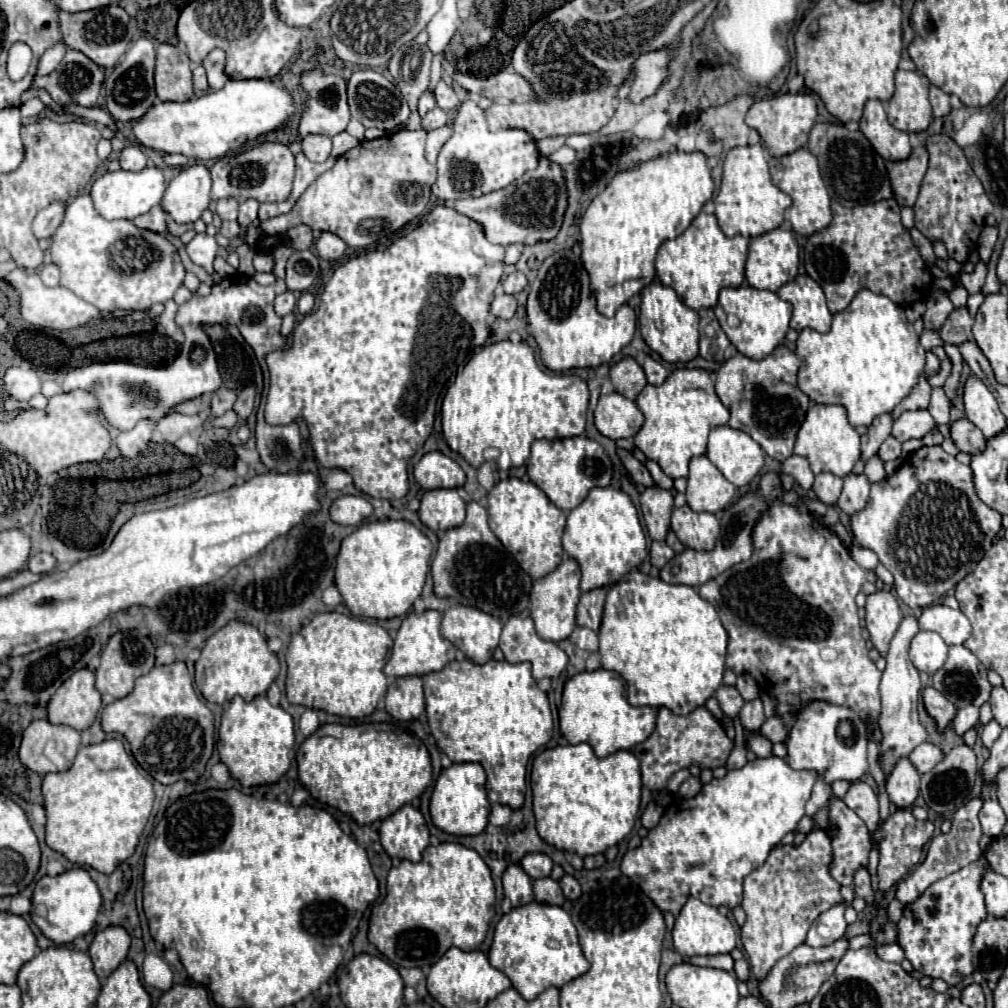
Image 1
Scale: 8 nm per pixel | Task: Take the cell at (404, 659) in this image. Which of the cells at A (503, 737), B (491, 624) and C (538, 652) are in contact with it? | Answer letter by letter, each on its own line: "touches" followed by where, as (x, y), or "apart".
A: touches (441, 668)
B: touches (447, 638)
C: apart

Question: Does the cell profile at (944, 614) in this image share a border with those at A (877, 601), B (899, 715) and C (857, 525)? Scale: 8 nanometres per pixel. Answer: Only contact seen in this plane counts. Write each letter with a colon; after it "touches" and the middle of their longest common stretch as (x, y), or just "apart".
A: apart
B: touches (917, 622)
C: touches (928, 606)

